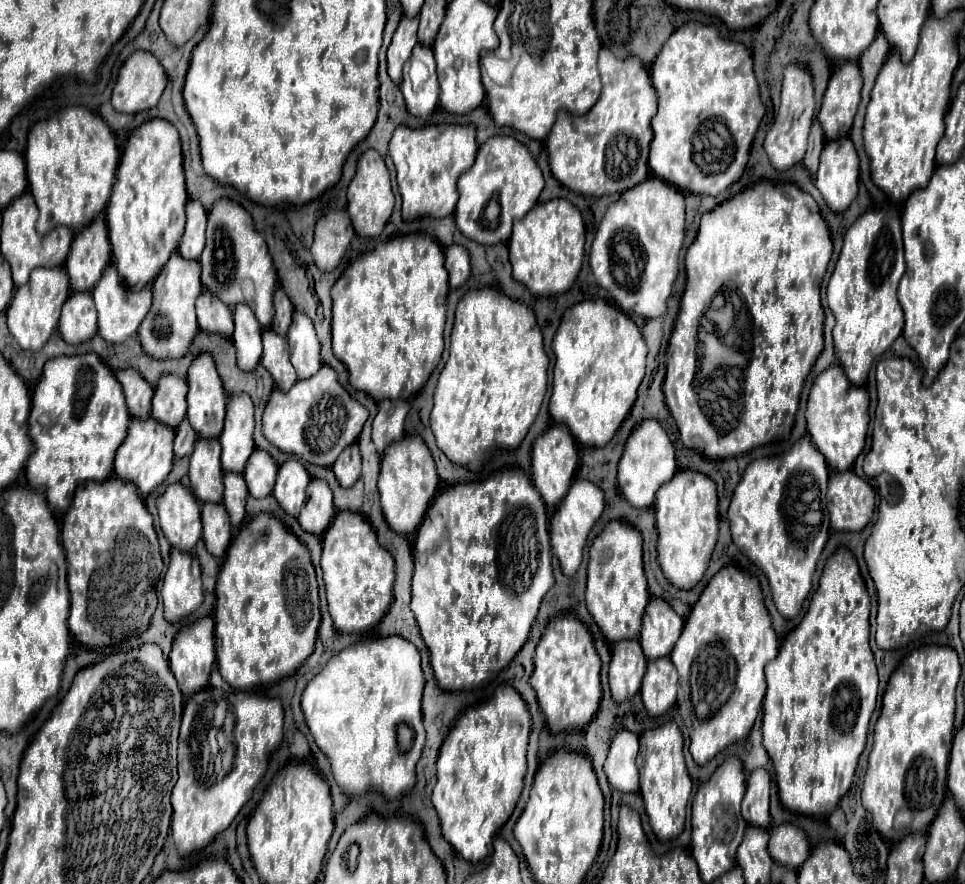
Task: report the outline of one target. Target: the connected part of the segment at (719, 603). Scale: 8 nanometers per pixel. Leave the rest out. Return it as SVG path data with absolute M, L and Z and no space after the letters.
M722 567L706 585L700 599L692 607L690 615L684 621L684 629L676 649L672 649L670 657L678 669L680 689L678 689L678 709L690 733L690 753L698 765L708 763L716 753L720 753L728 743L742 741L762 707L762 699L766 693L764 681L764 665L774 659L778 653L778 635L772 629L772 617L764 603L764 593L760 581L734 567Z

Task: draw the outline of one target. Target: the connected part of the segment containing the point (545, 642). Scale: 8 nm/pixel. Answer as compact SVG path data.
M558 615L546 625L544 637L540 637L534 653L534 673L530 683L552 731L584 727L596 715L602 697L600 657L594 649L590 631L574 615Z

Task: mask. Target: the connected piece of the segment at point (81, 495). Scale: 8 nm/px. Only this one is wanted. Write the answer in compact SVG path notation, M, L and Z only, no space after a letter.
M120 477L80 485L62 521L62 547L68 561L68 627L76 639L88 647L100 647L118 645L142 635L156 611L156 583L162 575L162 559L152 517L142 497L136 493L136 487L128 485L128 481L120 481Z

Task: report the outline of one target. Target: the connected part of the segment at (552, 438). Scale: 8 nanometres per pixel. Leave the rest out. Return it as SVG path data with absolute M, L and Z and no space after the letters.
M552 425L536 439L532 447L532 481L546 505L558 505L564 499L574 479L576 463L578 463L576 443L566 425Z

